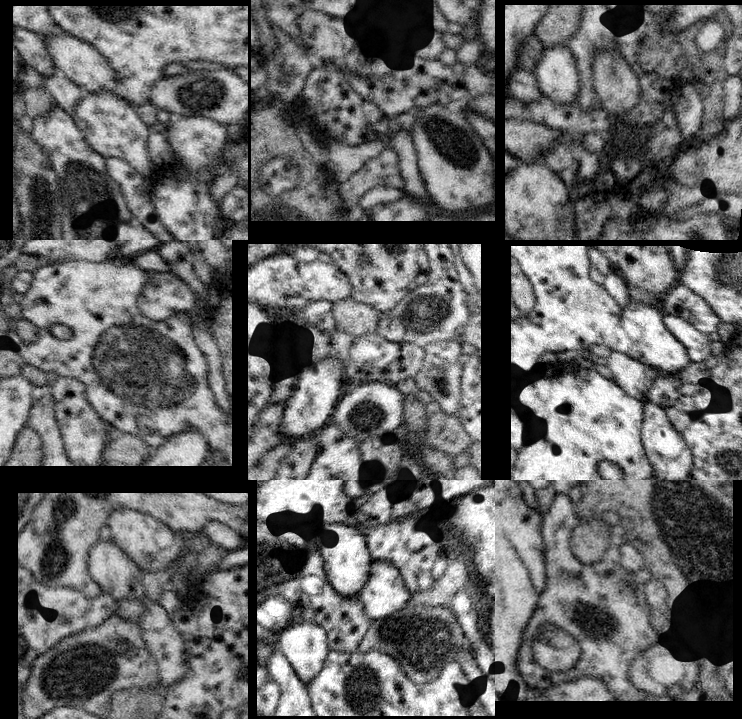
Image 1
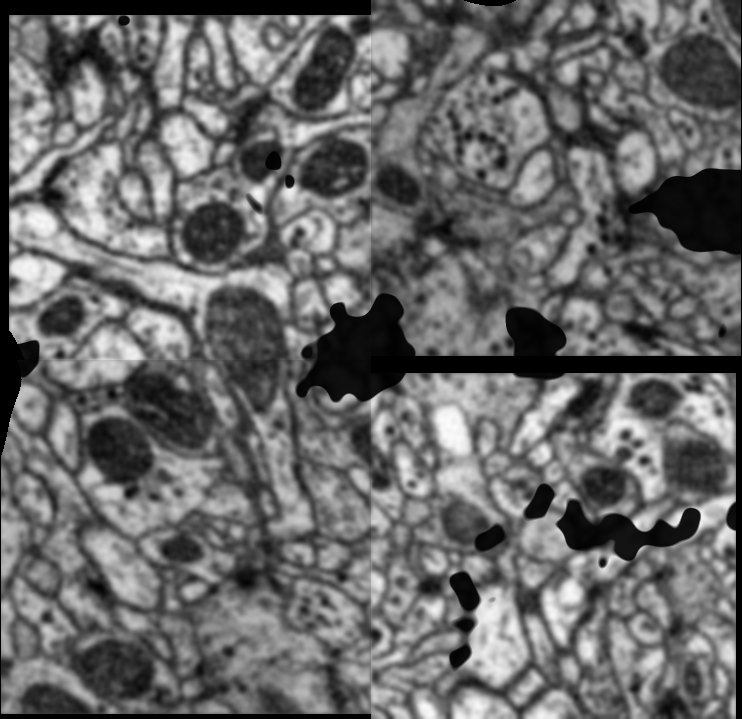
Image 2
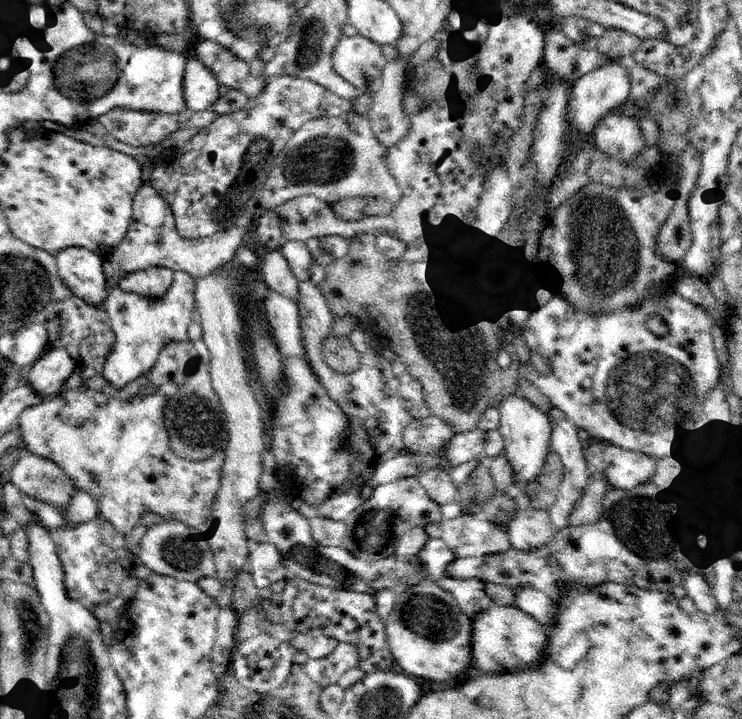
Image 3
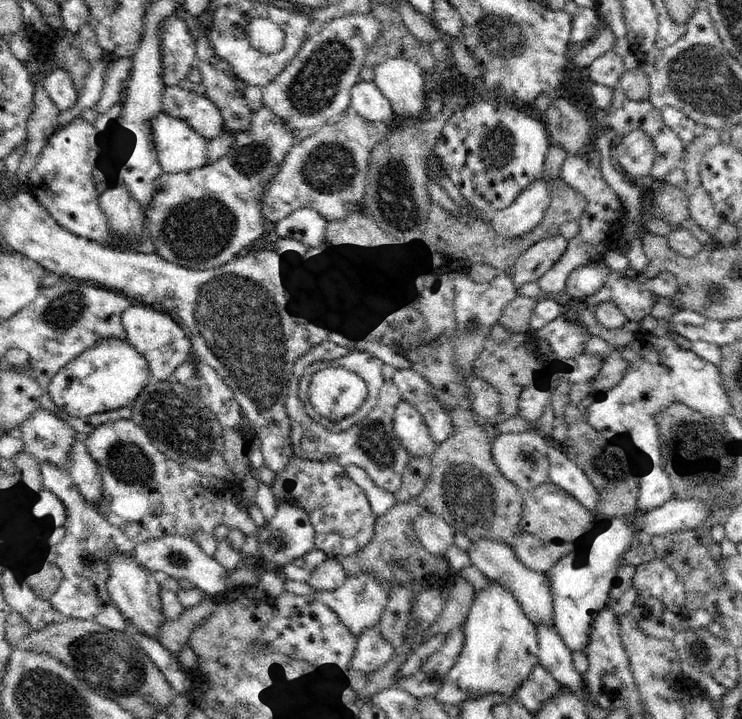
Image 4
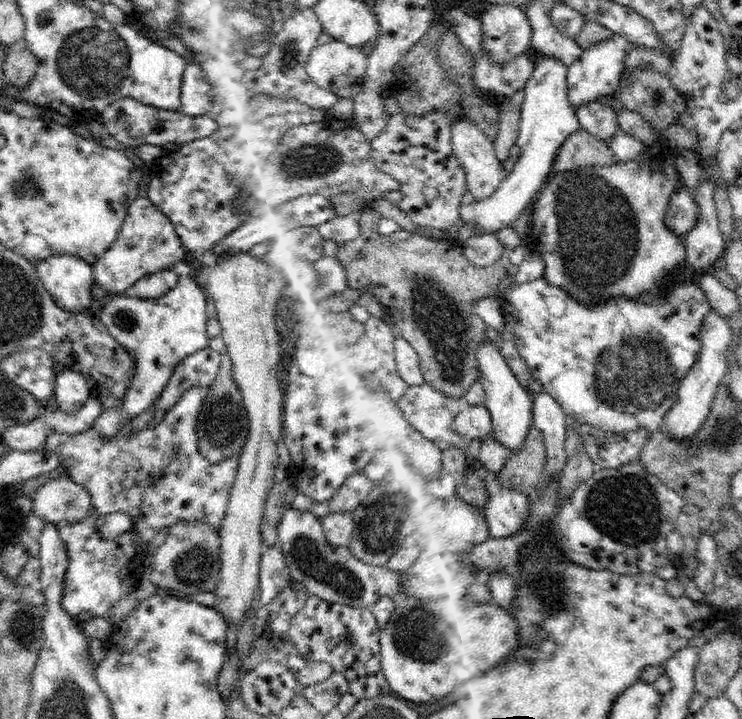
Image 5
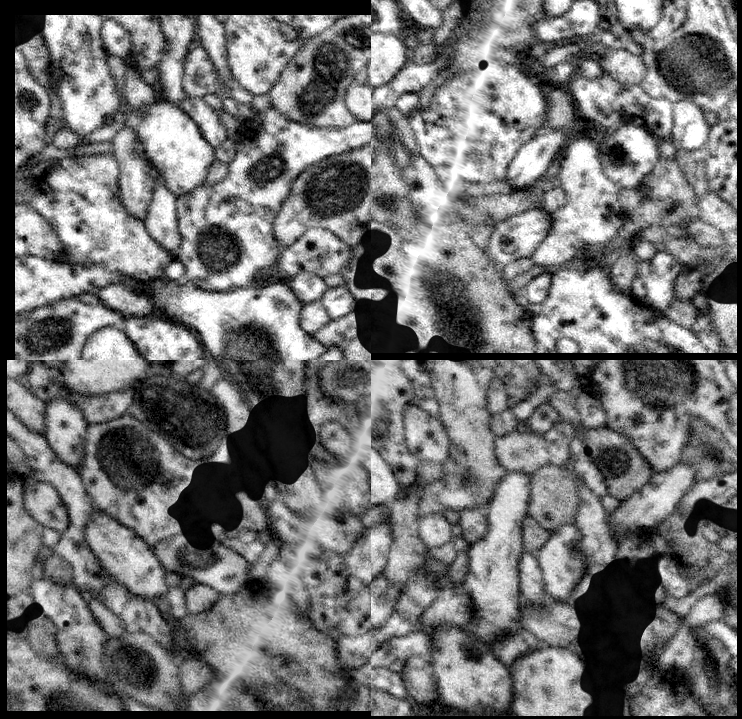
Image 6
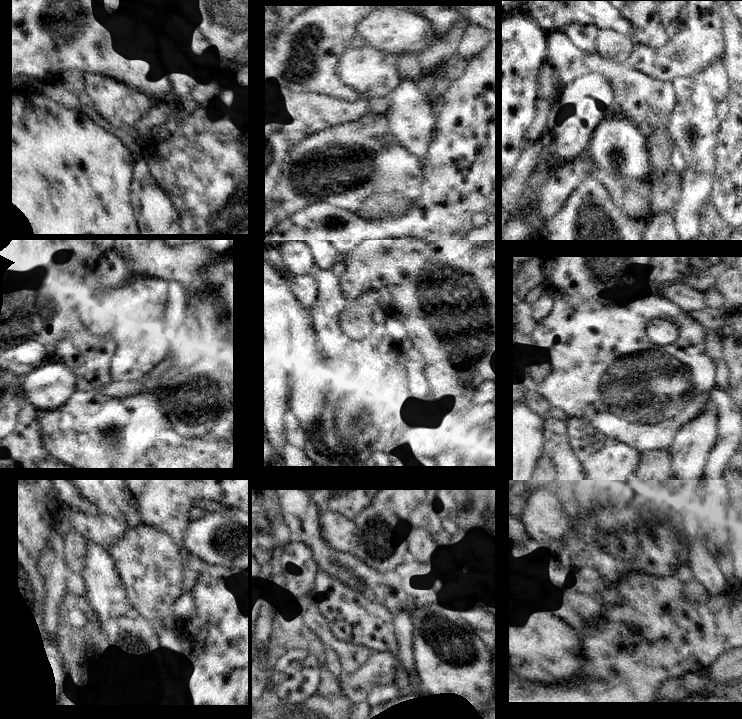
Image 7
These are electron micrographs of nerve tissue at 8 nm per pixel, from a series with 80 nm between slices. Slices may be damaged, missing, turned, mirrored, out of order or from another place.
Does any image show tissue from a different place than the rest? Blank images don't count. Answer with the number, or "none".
none

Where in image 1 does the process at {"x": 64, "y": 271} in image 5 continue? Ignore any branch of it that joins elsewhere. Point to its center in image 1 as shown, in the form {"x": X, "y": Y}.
{"x": 346, "y": 561}

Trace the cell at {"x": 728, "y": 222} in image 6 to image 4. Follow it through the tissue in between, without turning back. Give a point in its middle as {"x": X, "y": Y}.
{"x": 700, "y": 208}

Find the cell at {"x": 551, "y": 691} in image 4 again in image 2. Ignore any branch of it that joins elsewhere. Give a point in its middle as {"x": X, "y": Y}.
{"x": 534, "y": 683}

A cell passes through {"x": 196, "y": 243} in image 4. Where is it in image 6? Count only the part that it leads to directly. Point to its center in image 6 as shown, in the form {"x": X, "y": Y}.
{"x": 227, "y": 236}

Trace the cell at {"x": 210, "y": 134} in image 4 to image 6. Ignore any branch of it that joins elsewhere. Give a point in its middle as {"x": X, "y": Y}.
{"x": 214, "y": 131}

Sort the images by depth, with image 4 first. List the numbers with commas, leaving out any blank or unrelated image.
4, 2, 6, 1, 7, 3, 5

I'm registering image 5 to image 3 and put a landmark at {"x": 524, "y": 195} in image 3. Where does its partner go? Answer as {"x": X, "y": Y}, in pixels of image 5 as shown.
{"x": 517, "y": 177}

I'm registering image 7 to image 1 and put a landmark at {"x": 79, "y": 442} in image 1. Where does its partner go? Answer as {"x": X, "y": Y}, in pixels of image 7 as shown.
{"x": 597, "y": 474}

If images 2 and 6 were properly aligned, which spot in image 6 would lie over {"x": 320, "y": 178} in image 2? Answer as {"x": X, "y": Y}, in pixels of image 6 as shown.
{"x": 323, "y": 197}

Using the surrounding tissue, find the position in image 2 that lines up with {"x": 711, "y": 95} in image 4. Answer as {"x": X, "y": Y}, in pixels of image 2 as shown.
{"x": 714, "y": 92}

